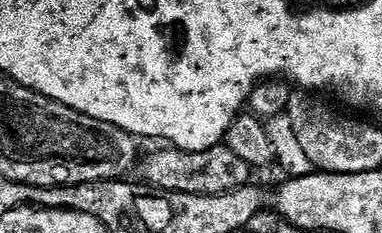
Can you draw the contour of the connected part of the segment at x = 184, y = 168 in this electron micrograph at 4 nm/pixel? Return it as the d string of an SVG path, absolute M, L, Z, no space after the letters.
M164 146L161 152L152 152L143 157L143 183L161 188L164 192L181 192L195 196L221 196L245 187L254 174L254 168L238 158L233 150L226 146L217 146L201 152L187 152L179 146Z

